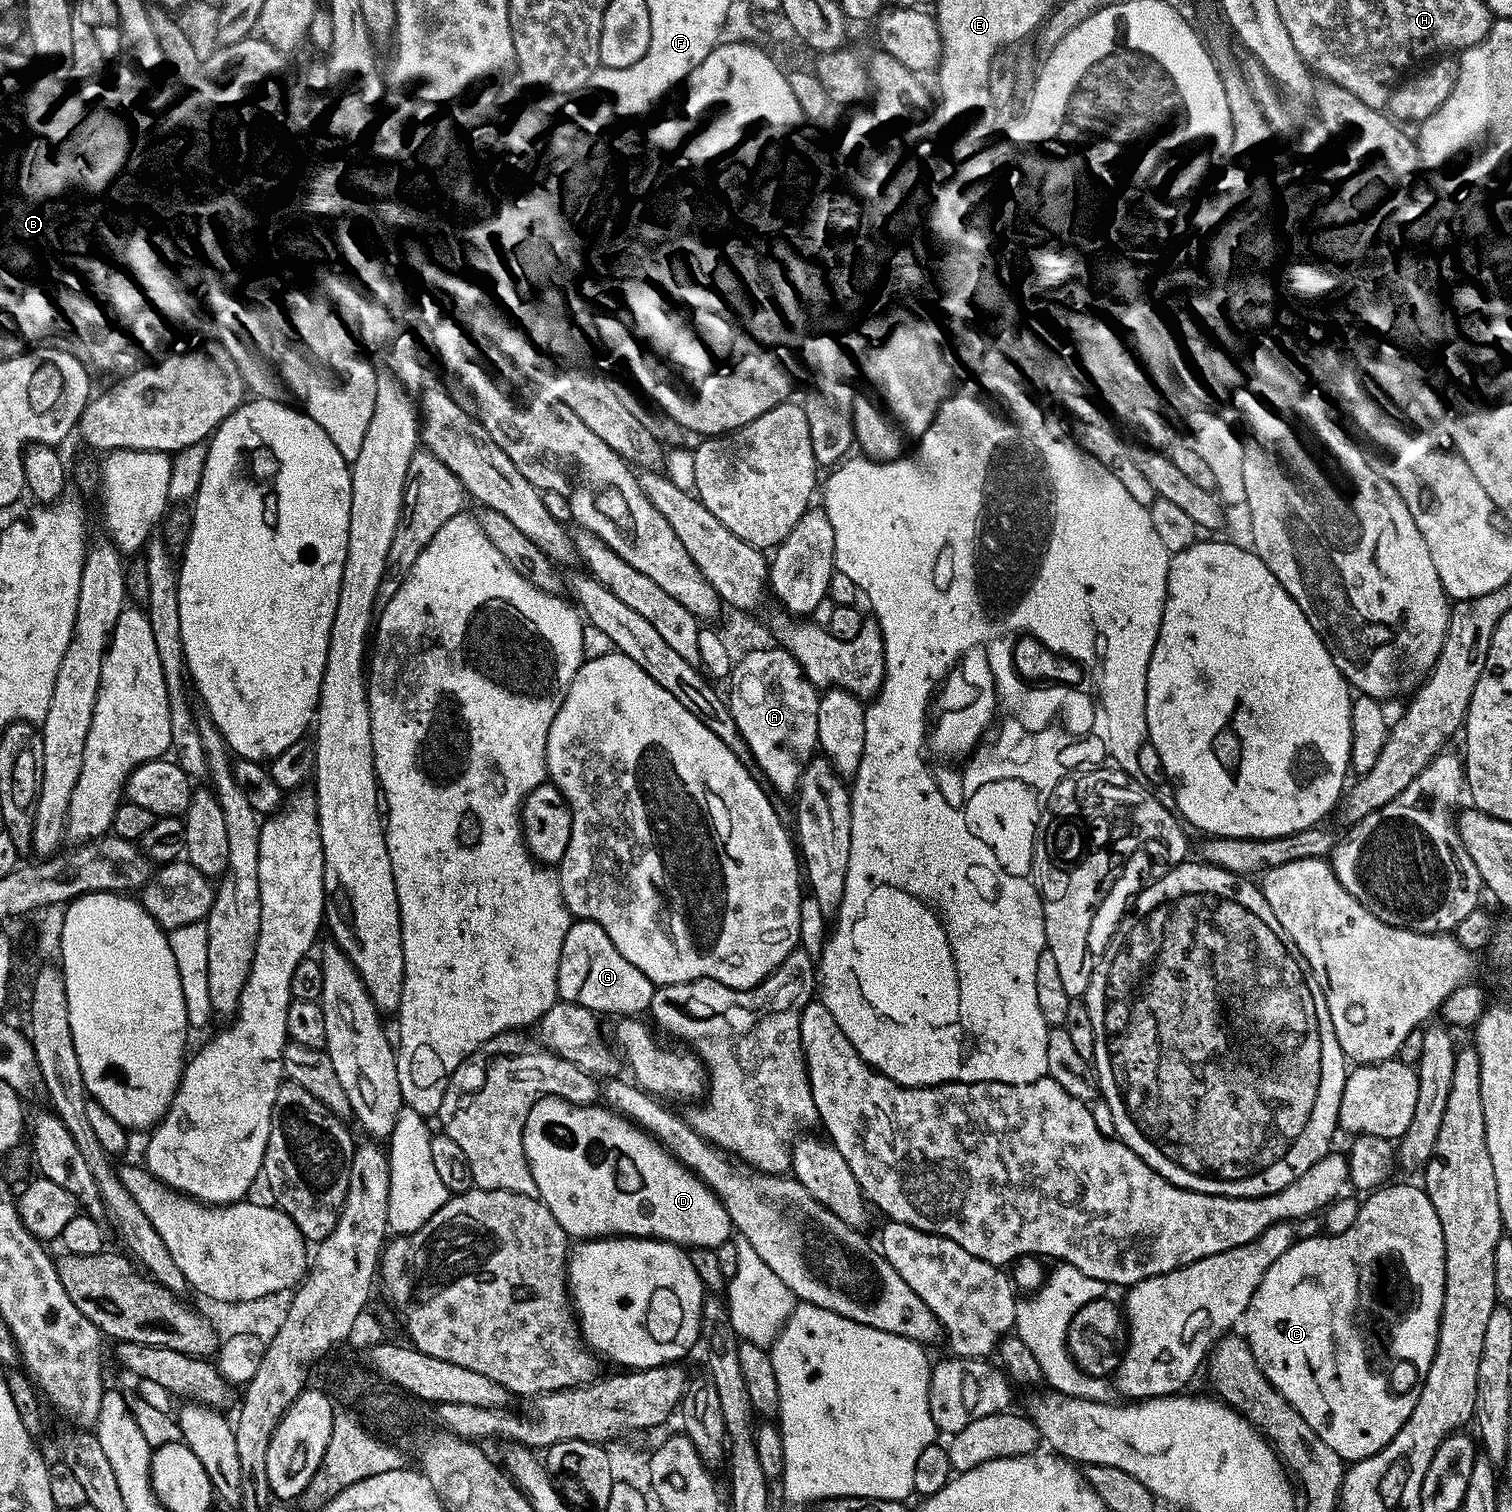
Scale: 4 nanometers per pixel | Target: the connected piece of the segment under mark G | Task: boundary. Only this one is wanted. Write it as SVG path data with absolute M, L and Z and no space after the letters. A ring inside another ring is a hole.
M576 920L566 930L566 939L562 941L562 958L558 958L558 986L556 995L565 1004L576 1004L580 1008L585 1008L597 1014L609 1012L615 1018L636 1018L647 1013L652 1007L652 999L656 993L657 985L646 978L622 954L618 954L618 949L614 947L614 942L610 942L610 934L606 934L596 924L589 920Z

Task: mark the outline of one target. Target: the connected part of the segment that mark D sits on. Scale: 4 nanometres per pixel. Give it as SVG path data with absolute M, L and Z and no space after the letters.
M541 1096L534 1102L530 1114L524 1123L524 1153L528 1159L530 1170L534 1174L534 1182L540 1191L539 1199L558 1218L562 1230L568 1233L569 1237L579 1238L581 1241L598 1240L601 1238L635 1238L638 1240L665 1240L671 1244L679 1244L685 1249L706 1247L716 1249L720 1243L726 1243L733 1235L734 1227L731 1216L727 1213L726 1206L719 1200L710 1185L700 1180L686 1165L680 1163L673 1157L659 1140L653 1138L639 1125L633 1123L627 1116L613 1111L607 1106L596 1108L595 1103L572 1104L563 1100L561 1096Z

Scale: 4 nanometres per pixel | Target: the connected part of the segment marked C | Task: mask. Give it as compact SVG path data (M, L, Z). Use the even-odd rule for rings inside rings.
M1408 1184L1400 1188L1396 1196L1401 1204L1380 1204L1377 1208L1364 1208L1356 1216L1356 1221L1345 1232L1337 1236L1312 1236L1309 1240L1297 1239L1281 1257L1278 1257L1266 1270L1261 1284L1254 1290L1254 1298L1247 1312L1242 1317L1243 1335L1248 1341L1250 1350L1266 1378L1302 1414L1306 1426L1314 1430L1342 1458L1353 1461L1370 1458L1385 1448L1398 1434L1398 1426L1404 1425L1405 1415L1412 1411L1409 1400L1387 1400L1384 1396L1371 1396L1364 1392L1352 1380L1343 1380L1336 1376L1336 1368L1332 1364L1332 1351L1328 1348L1328 1304L1332 1304L1332 1296L1336 1296L1336 1288L1340 1284L1348 1284L1357 1279L1356 1264L1368 1264L1371 1260L1380 1260L1383 1256L1397 1256L1404 1267L1403 1275L1414 1283L1420 1284L1422 1299L1420 1308L1412 1308L1412 1316L1408 1316L1408 1324L1400 1328L1400 1356L1408 1356L1416 1360L1420 1368L1429 1370L1434 1354L1437 1353L1440 1337L1440 1320L1442 1306L1445 1305L1445 1239L1442 1233L1442 1222L1438 1222L1438 1210L1434 1210L1434 1202L1430 1202L1423 1187Z

